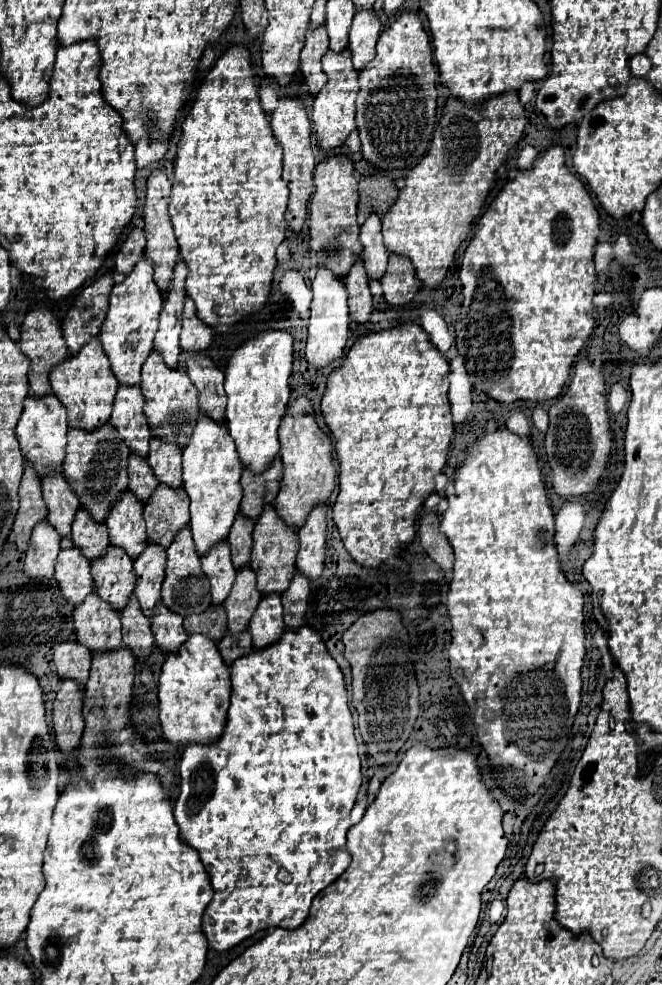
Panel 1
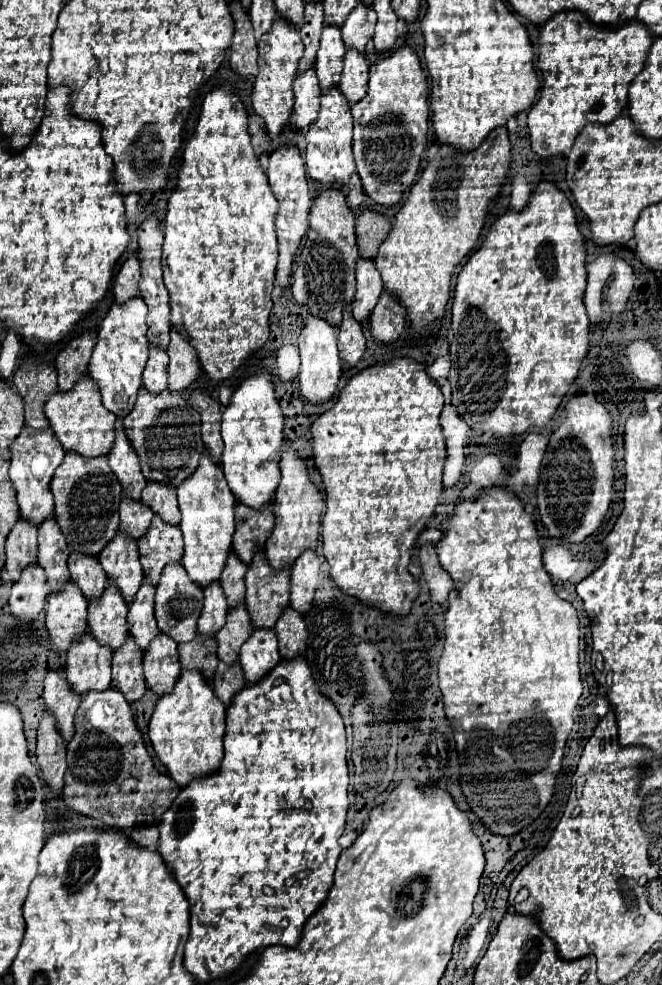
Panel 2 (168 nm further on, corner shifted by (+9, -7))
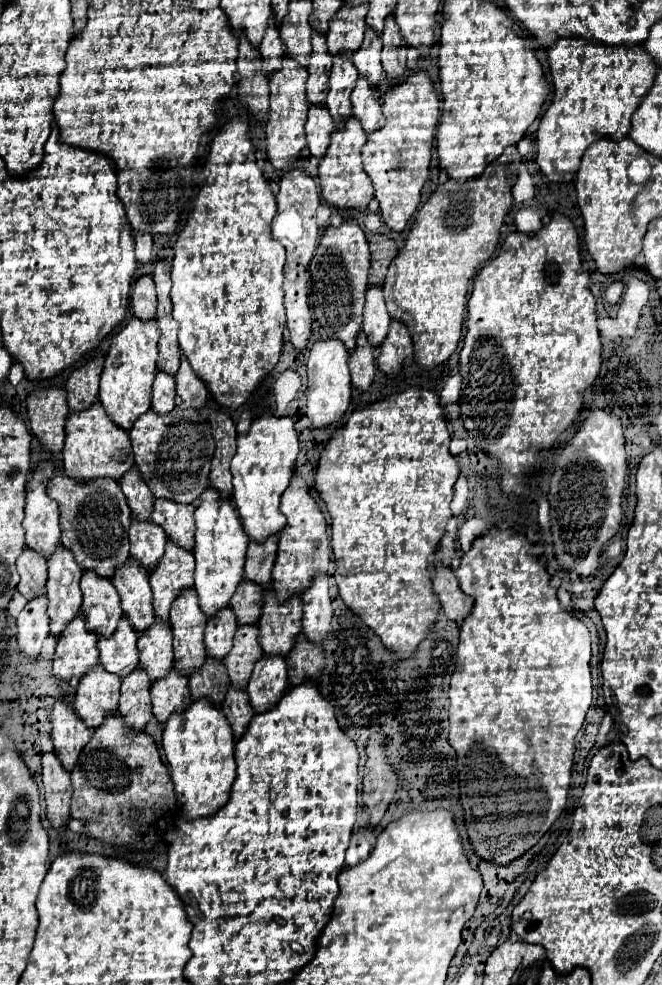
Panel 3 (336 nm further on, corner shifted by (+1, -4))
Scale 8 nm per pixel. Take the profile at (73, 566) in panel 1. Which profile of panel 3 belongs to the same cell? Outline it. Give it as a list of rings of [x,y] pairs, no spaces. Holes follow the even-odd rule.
[[[76,614],[62,630],[56,646],[52,674],[62,680],[80,678],[90,666],[98,664],[98,634],[90,632],[84,614]]]

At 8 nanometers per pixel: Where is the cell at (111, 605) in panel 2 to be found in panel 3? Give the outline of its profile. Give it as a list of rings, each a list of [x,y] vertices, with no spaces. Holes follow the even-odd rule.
[[[122,616],[116,632],[110,638],[98,640],[102,666],[108,672],[114,672],[118,676],[130,674],[138,666],[136,640],[138,640],[136,630],[130,626],[130,620],[126,616]]]

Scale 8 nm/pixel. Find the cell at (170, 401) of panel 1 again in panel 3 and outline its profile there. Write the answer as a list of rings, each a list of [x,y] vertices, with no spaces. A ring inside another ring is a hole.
[[[150,408],[146,414],[142,414],[134,426],[130,428],[130,442],[134,450],[136,466],[142,472],[142,478],[146,480],[148,488],[152,490],[154,498],[168,498],[174,502],[194,502],[208,486],[208,474],[210,474],[210,460],[214,454],[214,438],[210,424],[202,418],[200,410],[178,410],[174,408],[170,414],[154,414]]]

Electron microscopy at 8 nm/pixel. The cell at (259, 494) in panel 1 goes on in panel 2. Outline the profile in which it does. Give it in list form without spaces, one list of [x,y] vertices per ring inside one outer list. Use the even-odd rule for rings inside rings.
[[[242,503],[236,505],[236,533],[232,551],[242,559],[242,563],[250,565],[254,555],[264,549],[264,543],[270,537],[272,527],[272,505],[264,509],[250,509]]]

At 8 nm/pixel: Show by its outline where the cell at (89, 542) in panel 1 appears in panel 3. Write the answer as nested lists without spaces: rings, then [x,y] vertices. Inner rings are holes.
[[[84,570],[80,588],[84,596],[80,610],[86,616],[86,626],[90,626],[90,630],[100,636],[110,636],[122,616],[120,596],[112,580],[92,574],[92,570]]]

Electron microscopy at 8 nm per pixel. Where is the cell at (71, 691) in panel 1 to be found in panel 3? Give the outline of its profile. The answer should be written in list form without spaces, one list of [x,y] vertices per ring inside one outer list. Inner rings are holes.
[[[56,752],[42,754],[42,784],[44,784],[48,820],[56,828],[66,826],[70,820],[72,782],[70,782],[70,772],[60,764]]]

